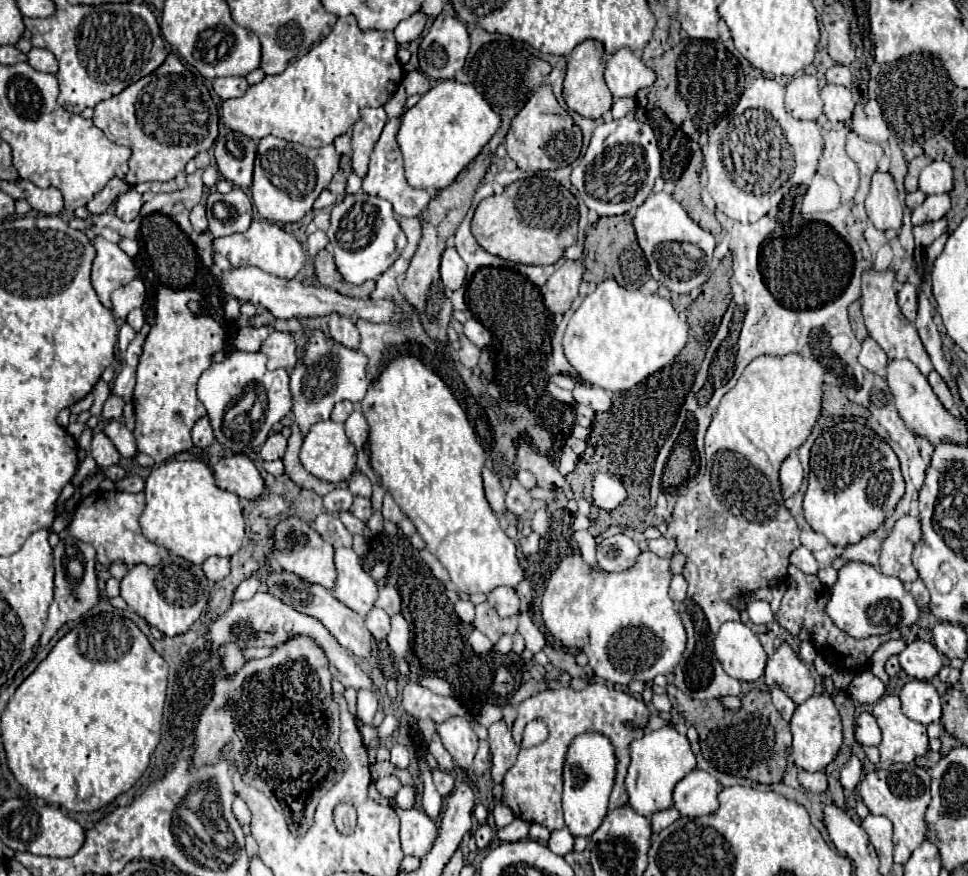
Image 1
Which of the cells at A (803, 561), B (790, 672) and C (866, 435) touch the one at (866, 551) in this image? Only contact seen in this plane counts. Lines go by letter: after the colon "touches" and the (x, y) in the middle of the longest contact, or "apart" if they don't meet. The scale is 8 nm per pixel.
A: apart
B: apart
C: touches (858, 540)

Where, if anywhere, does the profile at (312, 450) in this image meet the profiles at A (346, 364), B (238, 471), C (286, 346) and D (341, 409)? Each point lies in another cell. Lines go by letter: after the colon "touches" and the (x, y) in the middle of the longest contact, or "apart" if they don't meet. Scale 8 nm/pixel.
A: touches (315, 423)
B: apart
C: apart
D: touches (336, 420)

